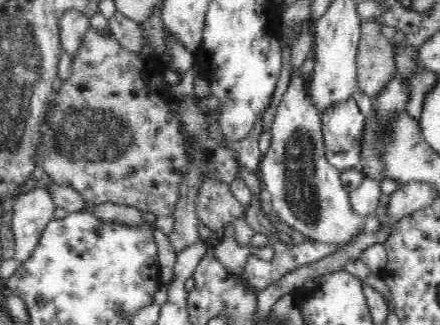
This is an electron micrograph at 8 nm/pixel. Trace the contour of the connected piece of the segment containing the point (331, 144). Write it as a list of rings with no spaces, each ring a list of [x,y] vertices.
[[[352,97],[322,113],[322,132],[328,162],[340,172],[361,167],[361,143],[366,115]]]

